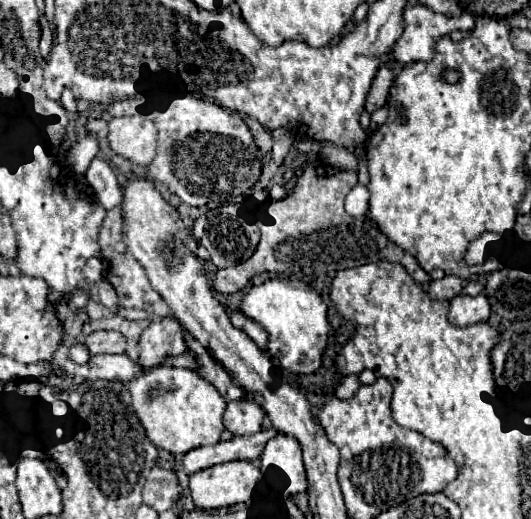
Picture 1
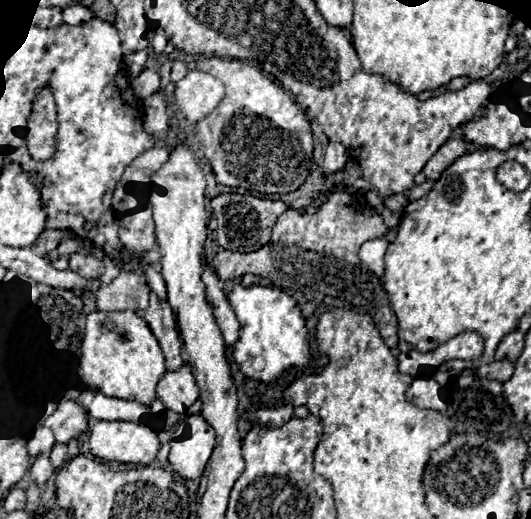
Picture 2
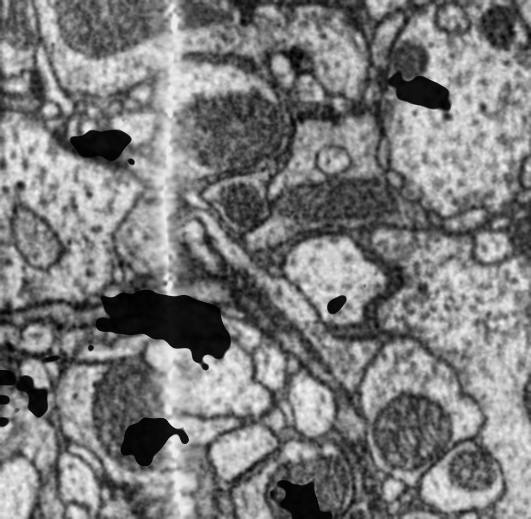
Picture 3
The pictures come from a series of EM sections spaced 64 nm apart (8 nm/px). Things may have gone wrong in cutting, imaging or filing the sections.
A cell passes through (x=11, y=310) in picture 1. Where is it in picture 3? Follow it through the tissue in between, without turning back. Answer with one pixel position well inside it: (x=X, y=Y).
(x=37, y=337)

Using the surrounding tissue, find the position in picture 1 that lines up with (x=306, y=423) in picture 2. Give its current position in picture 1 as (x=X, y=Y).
(x=374, y=388)

